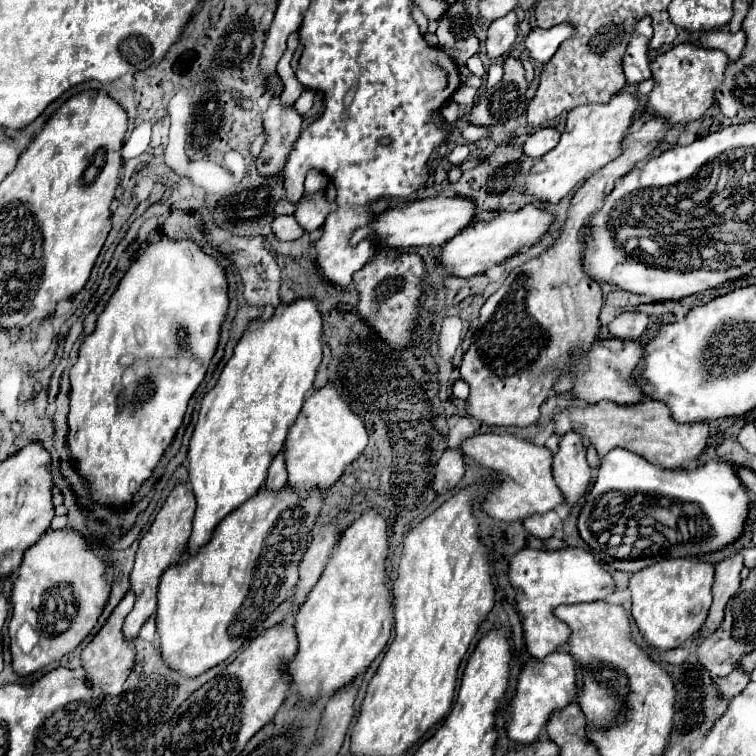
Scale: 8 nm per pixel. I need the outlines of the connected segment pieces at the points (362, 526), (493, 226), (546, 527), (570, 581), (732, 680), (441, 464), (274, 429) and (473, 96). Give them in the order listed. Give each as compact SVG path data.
M365 510L361 518L355 520L345 530L319 582L311 588L307 600L301 604L295 616L299 652L293 658L293 664L289 664L287 668L293 678L293 684L297 684L297 692L303 696L303 704L315 702L323 696L331 696L337 688L343 688L345 684L349 684L355 676L365 672L367 666L387 646L391 636L391 626L393 626L393 592L385 584L387 554L389 554L387 522L377 510Z
M527 204L517 212L497 212L491 220L477 220L451 238L441 250L441 264L449 266L451 274L461 278L483 274L491 266L497 266L517 254L521 248L537 244L545 234L553 234L553 224L555 216L533 204Z
M547 512L543 516L531 516L523 522L523 526L539 540L547 540L553 536L553 532L557 530L557 526L561 524L561 516L557 512Z
M565 548L565 550L521 550L509 560L509 578L517 592L517 606L523 618L523 636L527 652L543 660L551 652L559 650L569 642L571 630L561 622L553 610L561 604L581 604L605 600L615 592L615 580L595 558L583 548Z
M737 668L735 672L731 672L727 678L721 678L721 680L715 680L717 686L719 686L719 692L721 696L737 696L739 692L743 692L743 688L749 684L749 672L745 672L743 668Z
M447 448L437 462L437 472L433 480L433 488L441 494L457 486L457 482L465 474L465 456L459 448Z
M299 298L291 304L281 306L271 318L255 318L243 332L235 346L235 352L227 366L223 368L217 384L205 394L201 402L199 422L193 430L189 442L189 484L197 500L197 512L193 518L193 532L189 536L189 548L197 550L203 546L213 532L213 528L235 508L239 508L249 496L253 496L267 476L267 468L273 456L283 448L287 432L295 422L307 392L313 388L317 368L323 358L321 350L323 320L313 298Z
M461 86L455 96L453 96L453 102L461 104L461 106L473 106L477 102L477 90L475 88L467 88L467 86Z

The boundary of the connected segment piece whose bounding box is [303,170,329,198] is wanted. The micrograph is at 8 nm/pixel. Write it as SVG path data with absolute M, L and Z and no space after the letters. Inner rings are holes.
M315 170L315 172L309 174L309 178L305 180L305 194L303 194L303 196L305 196L305 198L311 198L315 192L323 192L323 190L327 188L327 184L329 184L329 180Z

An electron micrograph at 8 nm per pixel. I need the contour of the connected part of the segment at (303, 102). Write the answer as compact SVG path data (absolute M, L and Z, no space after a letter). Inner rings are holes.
M303 90L303 94L301 94L301 96L297 98L297 102L295 102L295 108L297 108L299 114L305 114L305 112L311 108L313 96L315 96L313 90Z

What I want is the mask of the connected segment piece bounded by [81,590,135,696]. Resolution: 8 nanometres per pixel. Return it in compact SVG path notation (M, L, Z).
M129 590L123 596L123 600L119 602L119 606L113 610L109 620L105 622L105 626L97 632L97 636L91 640L91 644L87 644L83 648L83 652L81 652L81 664L83 664L85 672L87 672L87 676L107 696L115 696L115 694L119 694L123 690L123 682L127 680L127 676L131 674L133 664L135 664L135 642L125 640L125 636L123 636L123 620L133 610L133 604L135 604L135 592Z

